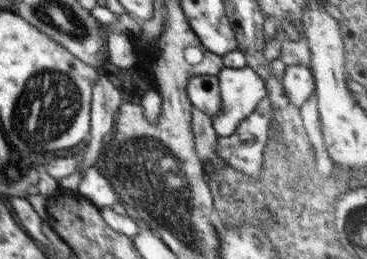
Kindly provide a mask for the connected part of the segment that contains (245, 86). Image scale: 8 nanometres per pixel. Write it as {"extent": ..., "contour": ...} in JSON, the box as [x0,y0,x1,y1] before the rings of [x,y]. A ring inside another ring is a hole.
{"extent":[211,67,269,137],"contour":[[[250,67],[221,68],[217,74],[219,91],[221,92],[222,109],[211,116],[212,126],[217,137],[229,137],[236,132],[237,126],[257,108],[259,101],[269,95],[264,80]]]}

